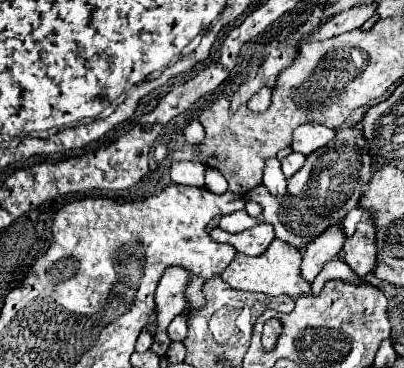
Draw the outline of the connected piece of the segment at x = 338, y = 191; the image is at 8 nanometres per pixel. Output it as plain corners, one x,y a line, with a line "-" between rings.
350,126
338,130
330,144
306,156
306,164
288,180
288,196
274,198
264,184
255,187
248,196
262,206
262,218
274,226
276,238
302,250
322,230
330,228
330,224
338,224
348,210
358,206
370,178
372,158
366,150
366,140
360,128

